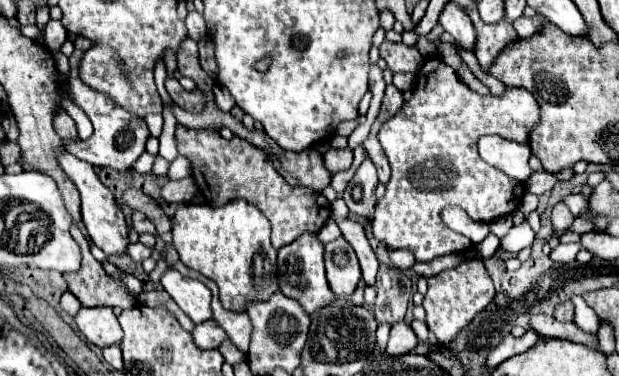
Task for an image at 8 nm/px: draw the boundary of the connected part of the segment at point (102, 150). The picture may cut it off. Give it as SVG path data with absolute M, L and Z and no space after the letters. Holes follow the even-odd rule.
M76 37L74 41L74 53L70 55L70 77L68 77L68 87L70 87L70 97L72 97L72 103L78 105L86 115L88 119L92 121L94 125L94 133L92 137L88 139L76 139L76 141L70 141L66 139L64 141L64 149L68 153L72 153L74 157L90 163L92 167L96 169L114 169L114 171L128 171L132 167L132 163L144 153L144 145L146 145L146 139L150 137L150 131L146 129L146 123L142 123L142 127L134 127L132 125L132 117L116 107L106 95L102 93L96 93L92 91L88 85L84 85L78 77L78 69L76 69L76 53L84 53L88 51L90 47L94 47L94 41L86 39L86 37ZM138 129L138 131L136 131Z

